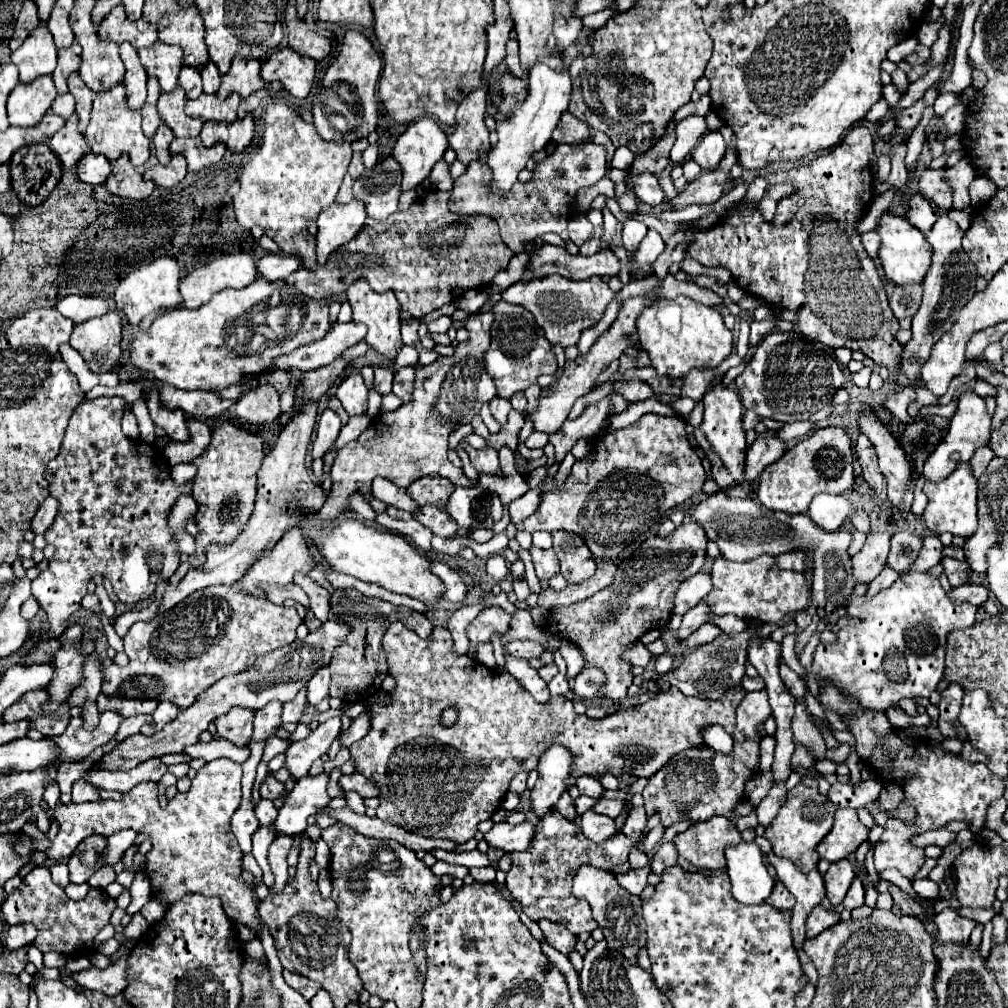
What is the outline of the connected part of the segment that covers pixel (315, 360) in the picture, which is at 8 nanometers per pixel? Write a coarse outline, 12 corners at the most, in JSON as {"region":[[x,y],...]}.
{"region":[[335,324],[327,336],[279,356],[277,370],[315,370],[363,340],[365,324]]}

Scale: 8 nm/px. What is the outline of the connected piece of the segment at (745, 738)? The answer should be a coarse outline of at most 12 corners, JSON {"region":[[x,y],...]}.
{"region":[[767,690],[737,708],[735,748],[691,748],[649,778],[647,832],[737,818],[757,772]]}

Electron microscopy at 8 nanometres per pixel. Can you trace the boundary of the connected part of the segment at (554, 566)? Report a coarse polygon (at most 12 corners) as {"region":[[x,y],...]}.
{"region":[[531,546],[539,580],[549,580],[559,572],[553,550]]}

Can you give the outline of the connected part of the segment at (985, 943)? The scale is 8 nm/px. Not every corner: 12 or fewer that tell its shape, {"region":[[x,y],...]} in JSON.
{"region":[[993,924],[984,925],[981,955],[986,959],[992,947]]}

